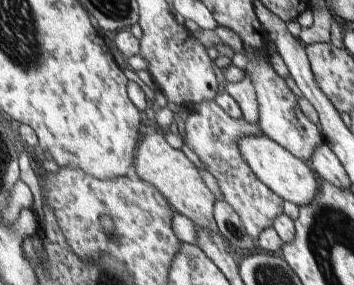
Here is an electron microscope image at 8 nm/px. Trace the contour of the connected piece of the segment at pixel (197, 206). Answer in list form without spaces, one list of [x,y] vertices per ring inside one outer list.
[[[147,129],[143,141],[139,143],[138,157],[135,157],[134,165],[134,175],[157,187],[166,201],[175,207],[176,212],[192,220],[196,226],[218,232],[214,219],[217,199],[183,151],[173,149],[159,132]]]

